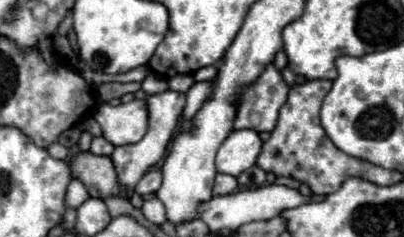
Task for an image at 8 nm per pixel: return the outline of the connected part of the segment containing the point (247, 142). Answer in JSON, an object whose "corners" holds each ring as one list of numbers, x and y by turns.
{"corners":[[233,131,217,151,217,171,239,177,255,165,261,151,261,139,255,131]]}

